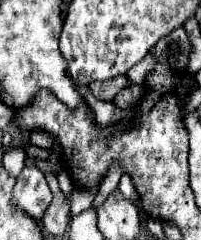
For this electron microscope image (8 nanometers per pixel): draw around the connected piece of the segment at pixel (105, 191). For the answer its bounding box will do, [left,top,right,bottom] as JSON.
[94,167,122,207]

